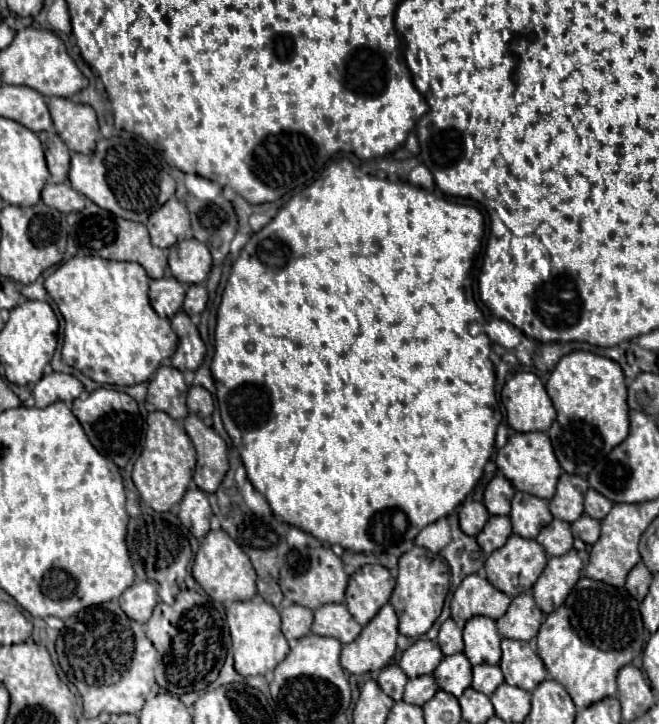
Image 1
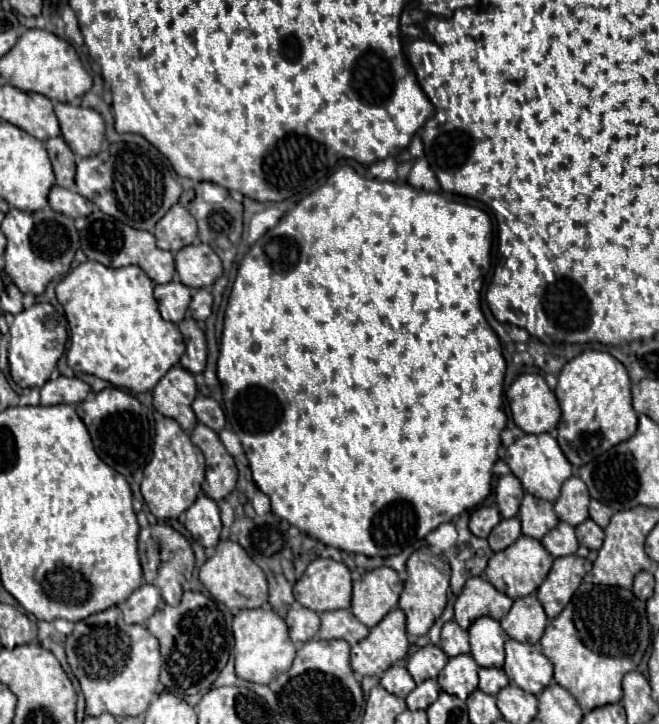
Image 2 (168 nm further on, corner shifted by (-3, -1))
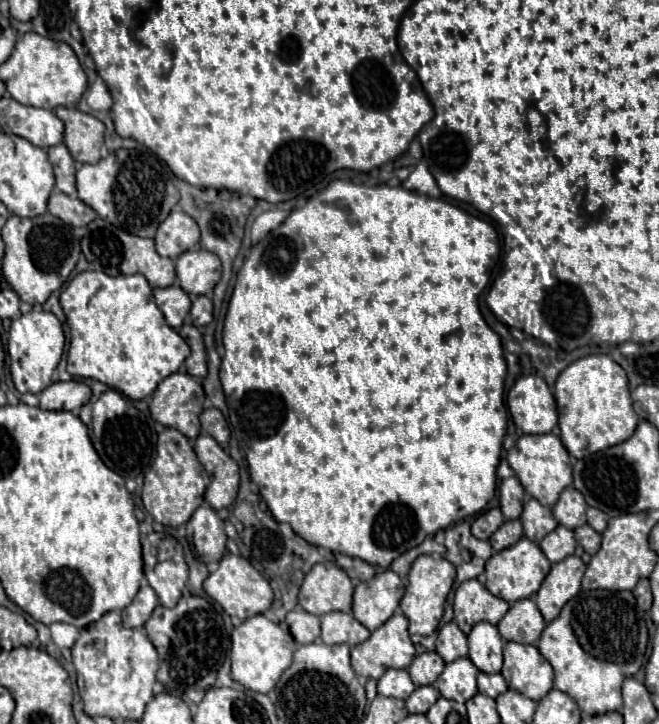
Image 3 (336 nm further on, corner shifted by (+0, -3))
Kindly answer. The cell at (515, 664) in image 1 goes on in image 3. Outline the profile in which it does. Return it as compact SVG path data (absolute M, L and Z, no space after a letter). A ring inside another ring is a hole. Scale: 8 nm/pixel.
M506 643L504 645L504 667L500 671L508 681L508 687L540 701L554 681L554 671L534 645Z

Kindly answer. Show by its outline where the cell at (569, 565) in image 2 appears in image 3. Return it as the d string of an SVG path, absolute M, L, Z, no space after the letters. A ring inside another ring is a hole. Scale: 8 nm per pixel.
M574 555L552 565L540 591L534 595L534 603L538 605L546 623L556 619L566 601L570 601L580 591L580 579L584 571L584 561Z

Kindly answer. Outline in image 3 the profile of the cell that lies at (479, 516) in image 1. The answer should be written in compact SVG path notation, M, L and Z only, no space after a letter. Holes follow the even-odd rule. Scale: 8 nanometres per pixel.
M488 509L484 513L480 513L474 521L472 521L472 535L478 539L490 539L490 535L504 523L502 511L500 509Z

